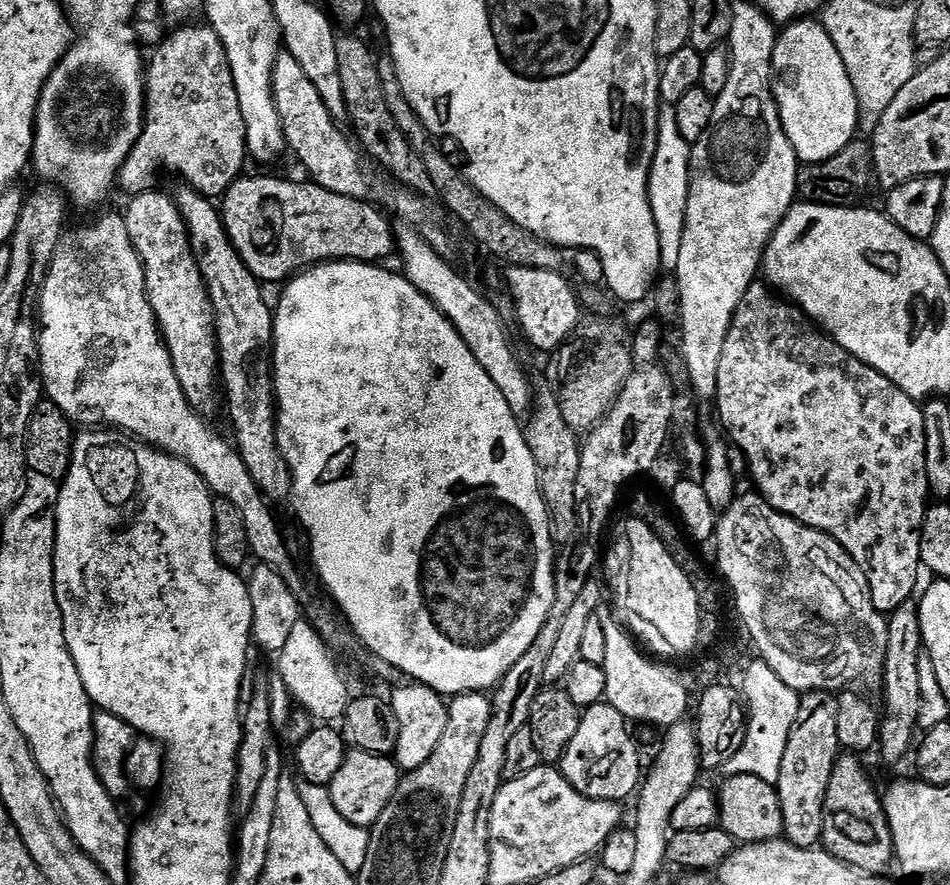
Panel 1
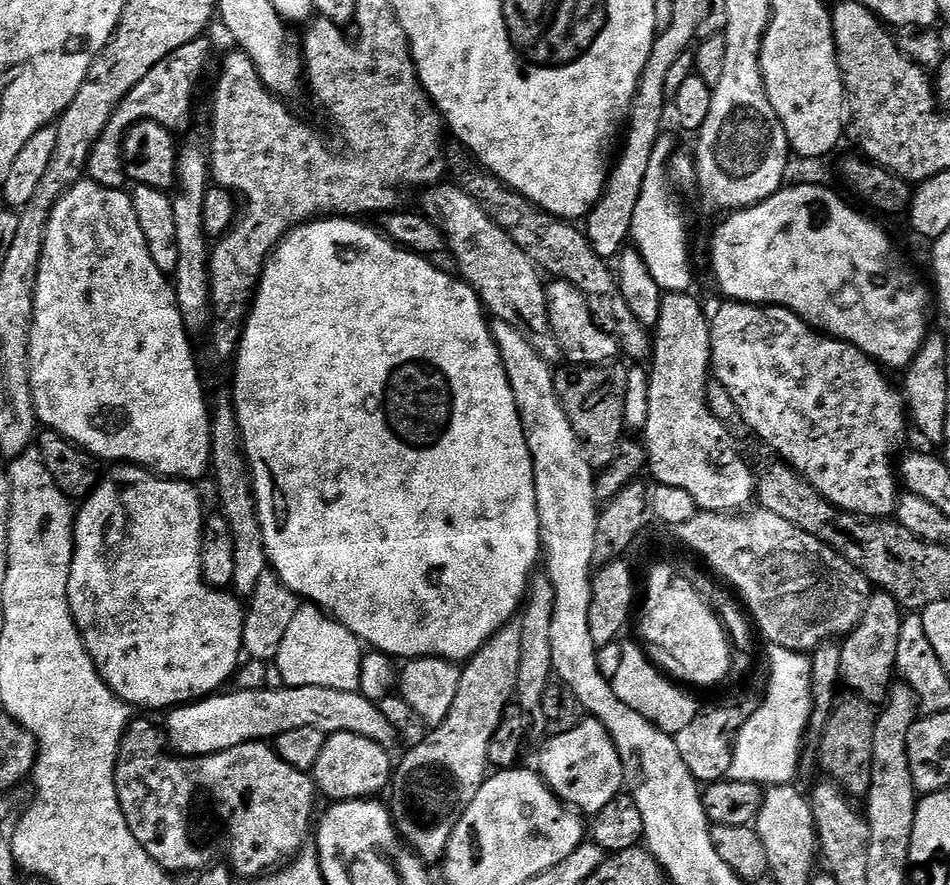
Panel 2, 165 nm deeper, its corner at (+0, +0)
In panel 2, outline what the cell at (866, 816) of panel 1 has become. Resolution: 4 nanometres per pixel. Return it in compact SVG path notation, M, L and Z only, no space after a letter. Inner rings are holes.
M860 696L841 699L835 706L830 721L821 733L822 764L828 775L849 797L867 797L871 787L872 754L877 711Z

